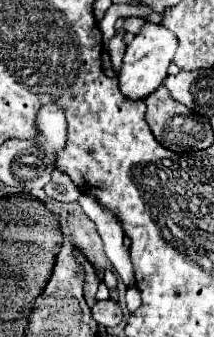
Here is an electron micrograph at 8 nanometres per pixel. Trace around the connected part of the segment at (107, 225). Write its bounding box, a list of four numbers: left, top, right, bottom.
[79,193,135,287]

